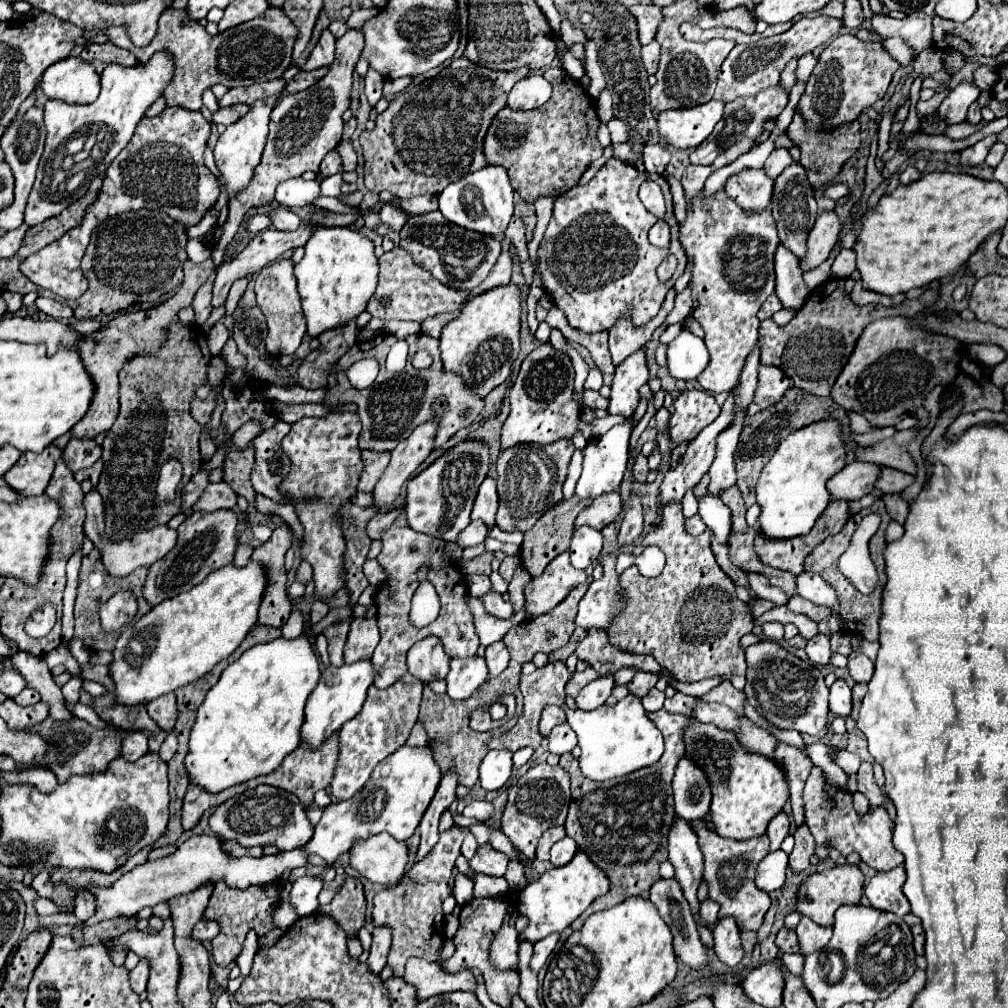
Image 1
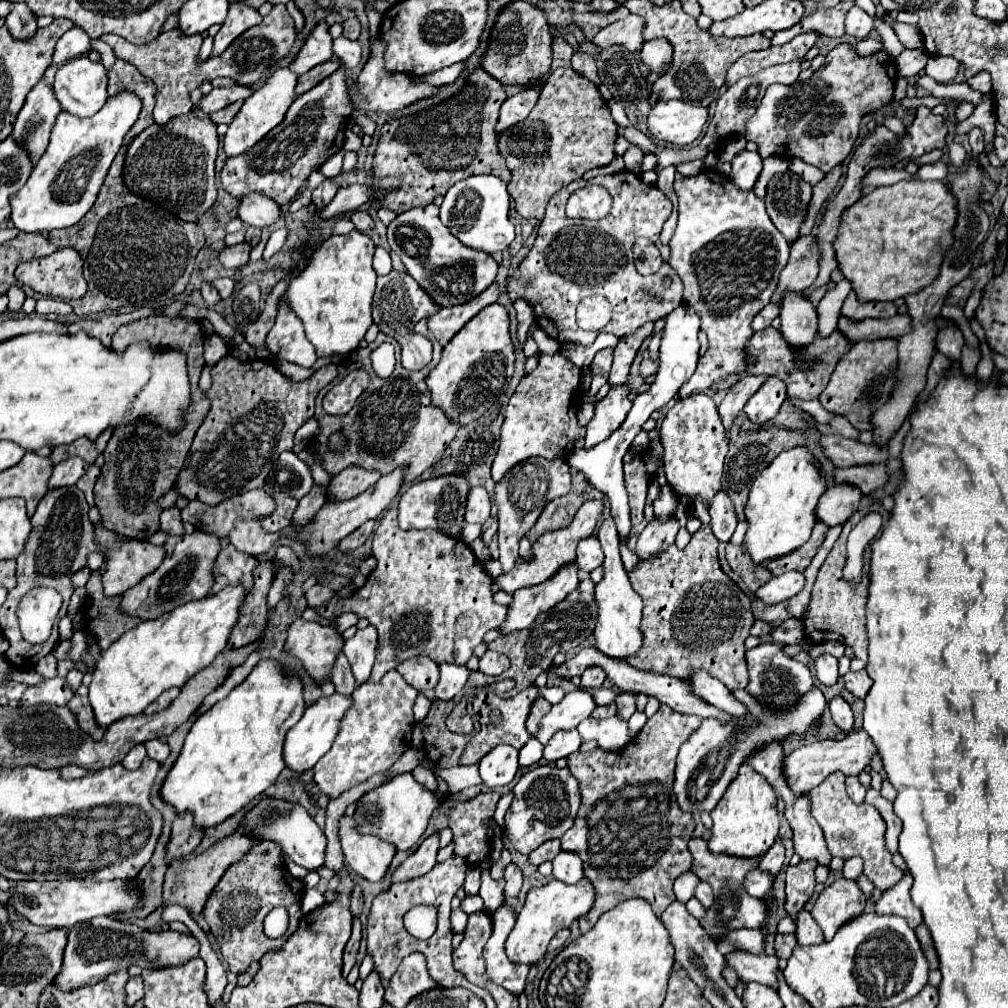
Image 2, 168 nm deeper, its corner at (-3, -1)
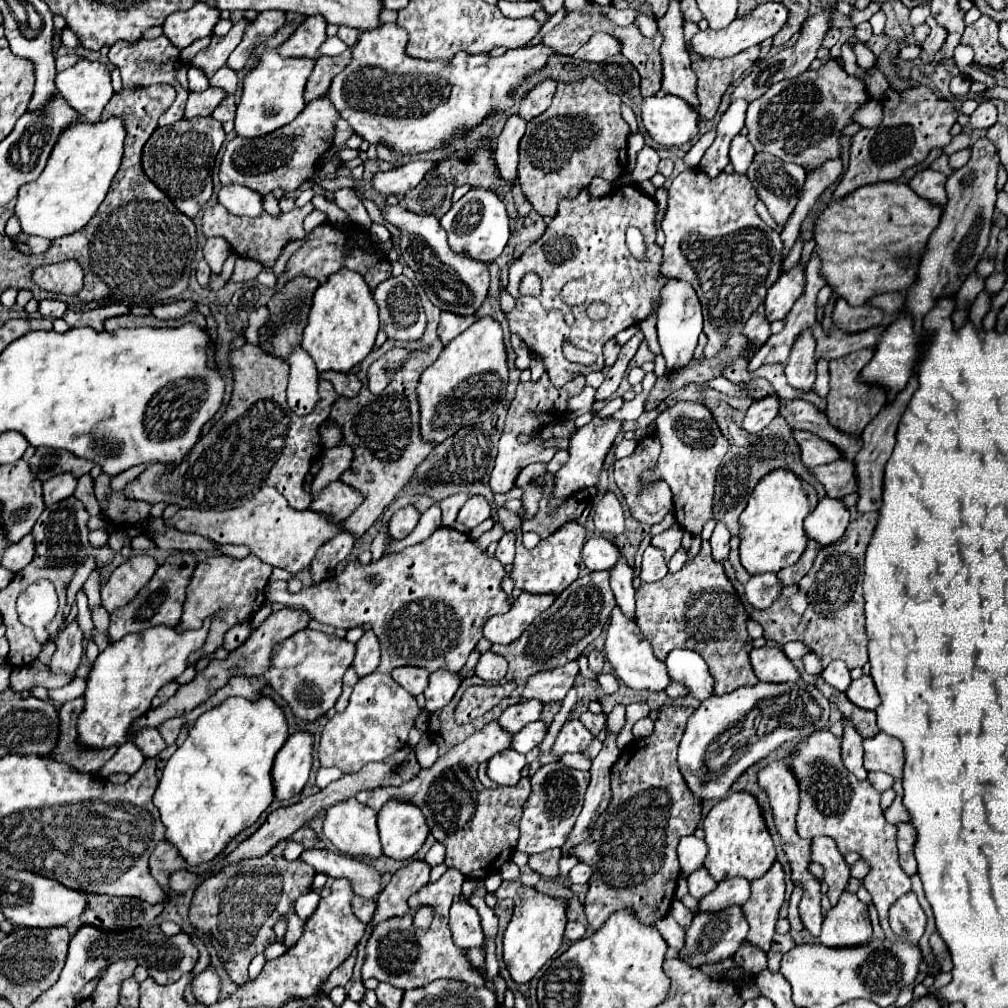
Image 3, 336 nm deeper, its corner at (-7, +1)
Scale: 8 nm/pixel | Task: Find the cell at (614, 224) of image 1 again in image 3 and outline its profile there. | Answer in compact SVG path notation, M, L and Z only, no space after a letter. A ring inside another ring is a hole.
M623 186L599 200L591 200L585 188L577 198L559 204L559 214L547 224L545 234L511 264L505 290L515 298L515 308L507 312L509 330L519 334L531 354L543 360L545 372L555 388L565 386L577 374L601 370L605 366L601 354L603 344L621 330L639 324L653 312L653 308L657 308L659 290L667 278L659 278L661 248L655 244L655 212L657 206L653 198L645 196L637 186ZM629 226L639 228L645 238L647 252L643 260L635 260L625 244L625 230ZM527 272L535 272L541 278L541 292L537 296L523 296L519 292L521 280ZM571 280L585 280L589 290L587 302L573 308L561 300L561 288ZM593 300L607 306L607 318L601 322L591 322L587 316L587 308ZM567 310L575 316L573 326L565 326L563 316ZM565 342L593 352L597 362L593 366L569 362L563 354Z

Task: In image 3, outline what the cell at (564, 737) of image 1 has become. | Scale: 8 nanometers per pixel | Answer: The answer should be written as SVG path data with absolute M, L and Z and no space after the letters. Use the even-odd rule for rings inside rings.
M569 720L561 728L551 754L559 756L559 754L567 754L567 752L583 752L591 744L591 740L593 740L593 736L579 720Z

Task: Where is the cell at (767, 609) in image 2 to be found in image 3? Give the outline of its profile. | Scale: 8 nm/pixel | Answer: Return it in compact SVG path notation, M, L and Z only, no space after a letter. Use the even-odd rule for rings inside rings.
M877 512L871 514L863 514L857 520L853 520L845 534L829 544L823 546L813 562L813 568L801 578L801 582L797 582L795 586L789 586L781 592L779 600L775 600L775 604L771 604L771 608L759 612L753 610L749 614L751 620L759 622L763 626L763 636L767 640L777 642L779 646L785 646L787 642L803 642L809 652L817 654L821 660L823 670L827 668L827 664L831 660L843 660L847 662L849 668L863 668L867 664L867 634L865 634L865 616L863 616L863 590L861 590L861 580L863 580L863 562L865 562L865 548L869 544L871 532L877 524Z

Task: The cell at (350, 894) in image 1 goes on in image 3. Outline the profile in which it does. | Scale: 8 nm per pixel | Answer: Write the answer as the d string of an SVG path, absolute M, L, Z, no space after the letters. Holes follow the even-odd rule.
M353 954L351 958L347 958L347 962L343 966L339 966L339 970L335 970L325 980L325 984L321 988L321 994L329 994L335 986L345 986L351 980L351 972L353 972L353 966L355 966L355 958L357 958L357 954Z

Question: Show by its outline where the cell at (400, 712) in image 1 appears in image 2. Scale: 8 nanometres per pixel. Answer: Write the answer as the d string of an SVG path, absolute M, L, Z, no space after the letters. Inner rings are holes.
M397 670L387 672L381 682L365 682L355 688L355 708L343 718L343 728L331 750L313 768L315 784L321 794L337 798L349 788L367 782L371 776L385 774L401 754L411 748L411 732L415 726L413 704L417 694L419 692L407 684Z

